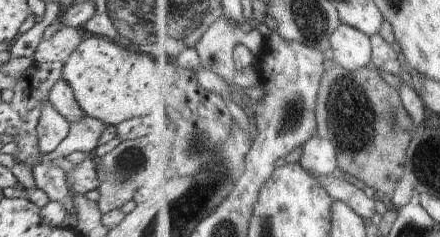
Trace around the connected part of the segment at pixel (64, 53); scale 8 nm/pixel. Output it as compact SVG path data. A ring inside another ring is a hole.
M73 26L62 27L48 39L40 41L34 58L38 65L59 62L64 64L72 51L75 51L84 40L86 32Z

